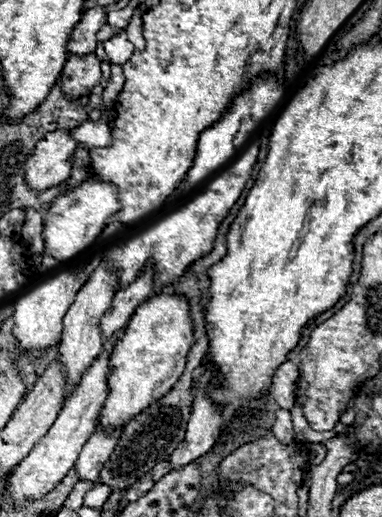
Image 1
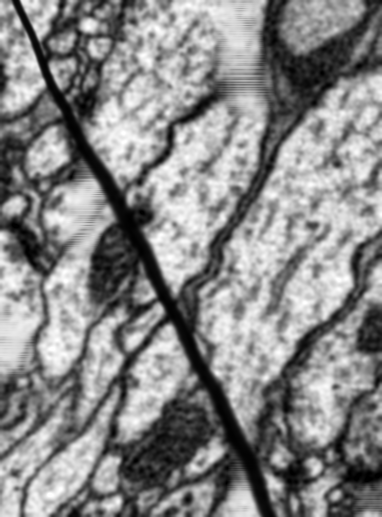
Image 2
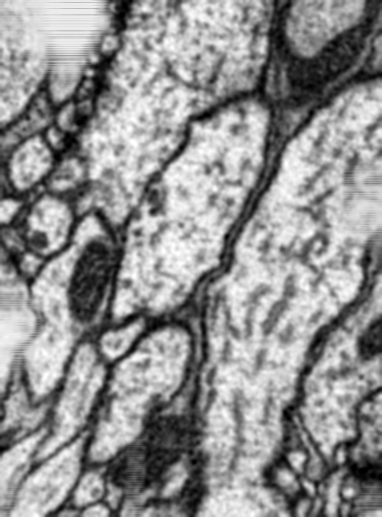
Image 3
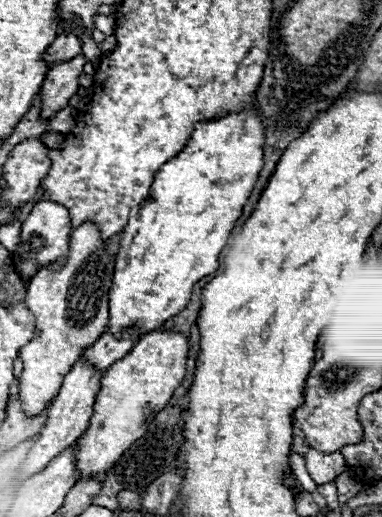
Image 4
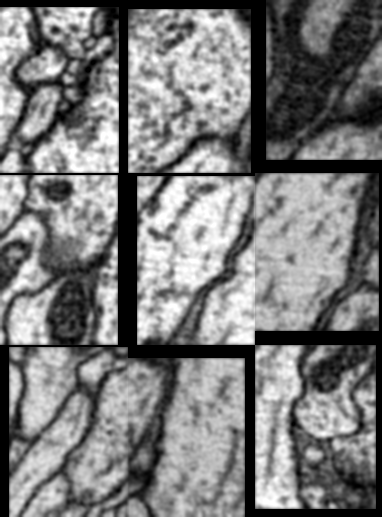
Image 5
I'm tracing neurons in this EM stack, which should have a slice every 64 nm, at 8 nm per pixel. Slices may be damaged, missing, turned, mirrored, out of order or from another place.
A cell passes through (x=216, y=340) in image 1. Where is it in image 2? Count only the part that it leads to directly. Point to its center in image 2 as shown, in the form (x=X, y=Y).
(x=289, y=267)

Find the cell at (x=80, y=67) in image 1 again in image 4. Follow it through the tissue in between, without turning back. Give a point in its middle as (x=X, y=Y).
(x=61, y=86)

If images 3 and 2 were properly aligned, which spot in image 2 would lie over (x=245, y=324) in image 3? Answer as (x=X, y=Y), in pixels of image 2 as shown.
(x=228, y=331)

